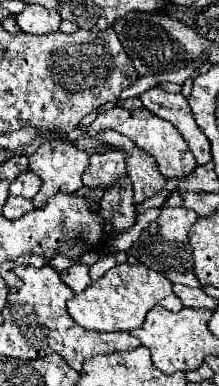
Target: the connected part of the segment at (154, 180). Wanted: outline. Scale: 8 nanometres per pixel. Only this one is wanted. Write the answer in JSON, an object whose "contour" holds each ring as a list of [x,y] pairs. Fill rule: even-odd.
{"contour":[[[108,131],[108,133],[100,133],[96,139],[106,141],[106,143],[110,143],[112,149],[120,149],[126,153],[126,165],[128,165],[130,181],[134,185],[136,203],[146,201],[148,197],[156,195],[164,187],[166,179],[158,173],[154,157],[148,157],[148,153],[144,153],[142,149],[136,149],[136,145],[132,145],[132,141],[128,141],[128,137]]]}

